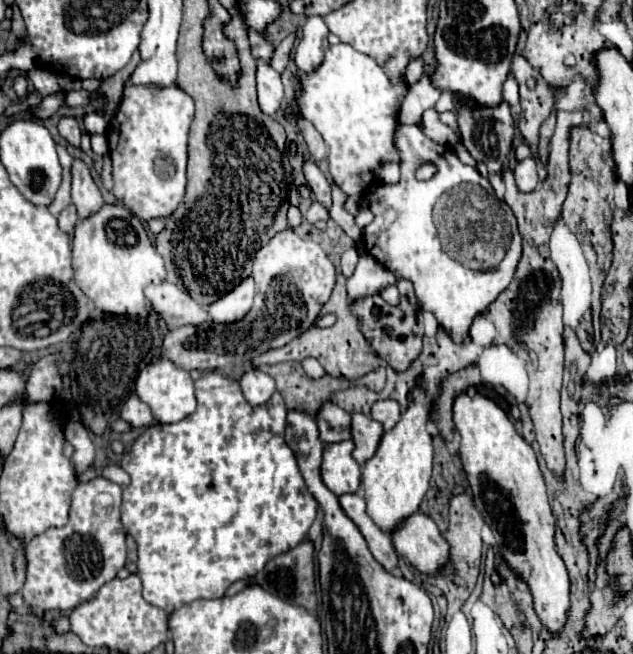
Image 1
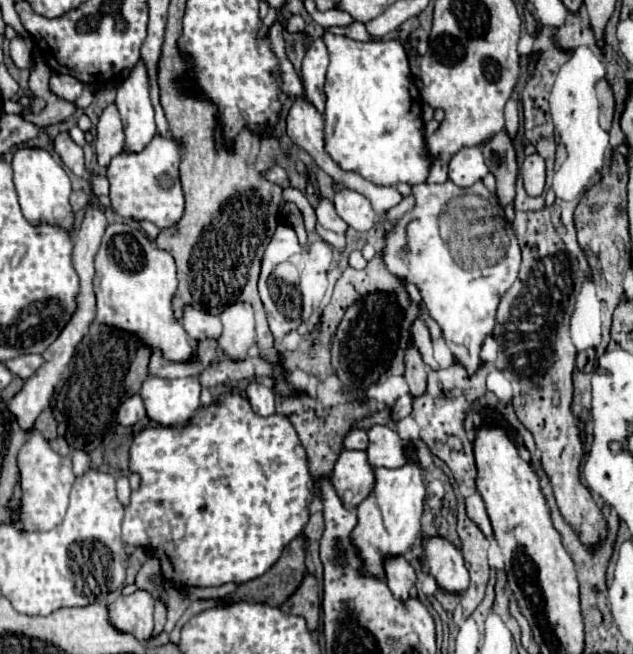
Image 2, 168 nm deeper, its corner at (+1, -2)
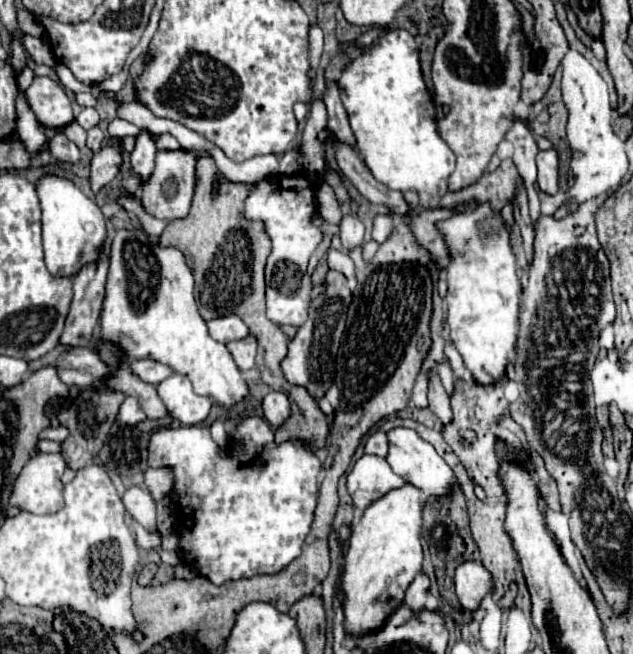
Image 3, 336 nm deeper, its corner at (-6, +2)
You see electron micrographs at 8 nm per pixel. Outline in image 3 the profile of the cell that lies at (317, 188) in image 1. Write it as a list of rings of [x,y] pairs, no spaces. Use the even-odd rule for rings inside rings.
[[[346,215],[342,219],[342,223],[340,223],[340,239],[342,239],[342,245],[346,249],[362,247],[362,243],[364,243],[364,227],[362,227],[362,221],[358,217]]]

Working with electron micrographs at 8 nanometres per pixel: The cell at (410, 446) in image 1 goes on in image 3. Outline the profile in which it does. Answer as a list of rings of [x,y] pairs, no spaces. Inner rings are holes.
[[[404,485],[374,501],[352,529],[352,537],[338,575],[336,591],[342,591],[344,627],[348,635],[364,637],[380,631],[388,617],[404,603],[404,593],[422,569],[422,493],[414,485]]]

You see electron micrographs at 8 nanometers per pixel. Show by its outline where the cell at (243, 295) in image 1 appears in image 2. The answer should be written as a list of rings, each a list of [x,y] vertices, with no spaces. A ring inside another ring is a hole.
[[[233,303],[221,313],[223,333],[219,347],[231,359],[243,359],[249,347],[255,343],[255,321],[253,307],[249,303]]]

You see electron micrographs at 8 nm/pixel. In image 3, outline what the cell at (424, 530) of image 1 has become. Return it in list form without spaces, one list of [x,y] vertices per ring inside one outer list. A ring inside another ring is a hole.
[[[466,561],[456,569],[454,585],[462,609],[476,611],[484,595],[494,591],[494,577],[490,575],[490,571],[486,571],[482,563]]]

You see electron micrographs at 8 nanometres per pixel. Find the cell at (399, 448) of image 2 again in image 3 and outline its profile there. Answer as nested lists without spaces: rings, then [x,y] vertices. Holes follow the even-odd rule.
[[[398,427],[398,429],[388,431],[388,439],[390,439],[390,451],[388,451],[386,461],[390,463],[392,471],[398,473],[400,477],[404,477],[408,483],[416,485],[426,497],[434,497],[434,499],[448,497],[452,493],[452,489],[458,485],[458,479],[456,479],[454,471],[448,467],[448,463],[416,431]]]

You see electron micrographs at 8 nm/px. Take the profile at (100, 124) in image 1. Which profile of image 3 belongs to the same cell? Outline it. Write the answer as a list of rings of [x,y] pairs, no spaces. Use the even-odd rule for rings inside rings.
[[[84,107],[82,113],[76,117],[76,121],[84,127],[84,129],[90,129],[94,125],[98,125],[98,111],[94,107]]]

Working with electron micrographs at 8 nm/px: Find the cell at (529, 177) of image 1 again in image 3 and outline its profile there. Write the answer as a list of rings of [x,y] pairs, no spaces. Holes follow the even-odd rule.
[[[556,149],[540,151],[536,163],[538,163],[538,187],[544,193],[554,195],[558,191],[558,153]]]

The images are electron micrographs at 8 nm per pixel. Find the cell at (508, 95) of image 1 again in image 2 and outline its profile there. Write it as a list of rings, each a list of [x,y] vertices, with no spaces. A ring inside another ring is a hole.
[[[509,99],[505,105],[505,129],[509,131],[511,137],[517,133],[517,121],[519,121],[519,107],[515,99]]]

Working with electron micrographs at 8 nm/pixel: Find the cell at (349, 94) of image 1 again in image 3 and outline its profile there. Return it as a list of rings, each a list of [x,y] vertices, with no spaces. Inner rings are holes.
[[[406,29],[382,33],[366,53],[344,69],[338,85],[358,141],[356,149],[374,179],[402,193],[416,191],[420,205],[430,207],[434,195],[446,193],[456,157],[438,133],[434,103],[422,79],[418,41],[414,39]]]

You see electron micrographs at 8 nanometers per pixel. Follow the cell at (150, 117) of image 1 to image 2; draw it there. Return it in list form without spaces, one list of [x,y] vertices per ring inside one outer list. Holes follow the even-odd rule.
[[[155,135],[151,143],[139,151],[121,151],[113,157],[107,179],[111,183],[111,209],[127,219],[151,221],[161,229],[175,225],[183,215],[183,189],[179,181],[179,163],[181,163],[181,139],[171,135]]]

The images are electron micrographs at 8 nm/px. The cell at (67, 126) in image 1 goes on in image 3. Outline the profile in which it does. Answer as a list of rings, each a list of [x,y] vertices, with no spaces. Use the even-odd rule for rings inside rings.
[[[56,133],[52,139],[50,139],[50,145],[48,145],[52,157],[56,157],[58,161],[62,163],[78,163],[80,161],[80,151],[78,147],[64,135],[64,133]]]

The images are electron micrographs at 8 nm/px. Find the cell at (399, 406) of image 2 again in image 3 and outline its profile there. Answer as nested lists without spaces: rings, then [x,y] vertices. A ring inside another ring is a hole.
[[[420,373],[418,379],[416,379],[416,385],[414,385],[414,391],[412,391],[414,407],[426,407],[428,405],[426,393],[428,393],[428,375]]]

